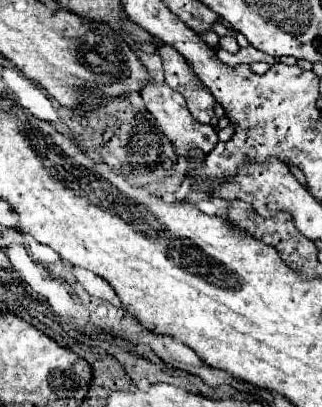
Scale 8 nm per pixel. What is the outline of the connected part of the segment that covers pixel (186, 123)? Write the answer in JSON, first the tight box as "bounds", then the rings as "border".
{"bounds":[140,82,218,156],"border":[[[148,82],[140,94],[146,102],[146,108],[156,118],[156,124],[160,126],[160,130],[172,140],[178,156],[186,156],[190,148],[200,148],[204,154],[208,154],[216,146],[216,142],[218,142],[216,130],[212,126],[196,122],[192,118],[192,114],[188,114],[188,108],[184,106],[184,96],[176,94],[176,90],[172,90],[166,82],[162,82],[162,84],[160,82]]]}

